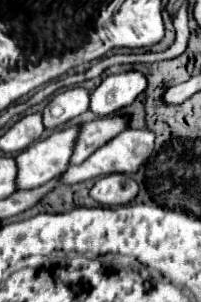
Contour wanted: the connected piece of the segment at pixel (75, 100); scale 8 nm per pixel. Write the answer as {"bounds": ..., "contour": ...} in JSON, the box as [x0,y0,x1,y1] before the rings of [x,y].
{"bounds":[40,87,88,129],"contour":[[[74,87],[60,91],[50,97],[46,107],[40,111],[42,113],[42,125],[44,129],[56,129],[64,125],[66,121],[82,115],[88,111],[88,91]]]}

